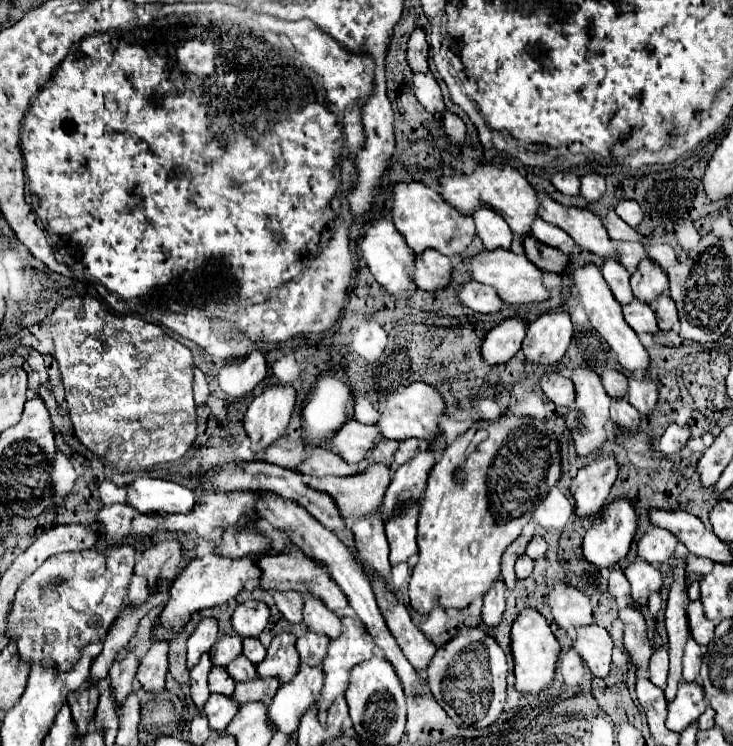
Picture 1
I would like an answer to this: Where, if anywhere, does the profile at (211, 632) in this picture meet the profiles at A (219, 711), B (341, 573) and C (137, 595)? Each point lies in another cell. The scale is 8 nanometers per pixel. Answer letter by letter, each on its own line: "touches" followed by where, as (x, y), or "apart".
A: apart
B: apart
C: apart

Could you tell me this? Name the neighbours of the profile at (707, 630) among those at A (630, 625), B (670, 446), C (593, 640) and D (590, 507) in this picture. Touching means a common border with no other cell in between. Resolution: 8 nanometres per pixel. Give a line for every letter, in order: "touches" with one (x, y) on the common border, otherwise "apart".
A: apart
B: apart
C: apart
D: apart

